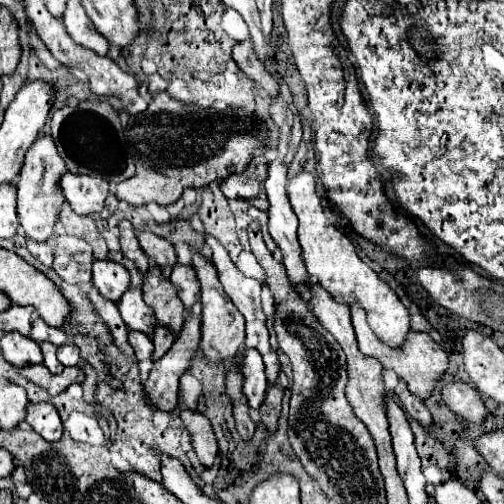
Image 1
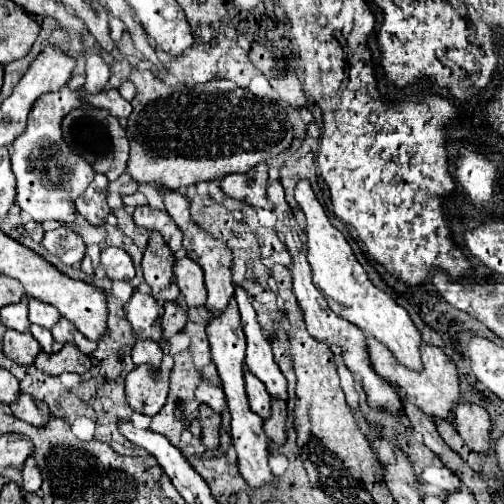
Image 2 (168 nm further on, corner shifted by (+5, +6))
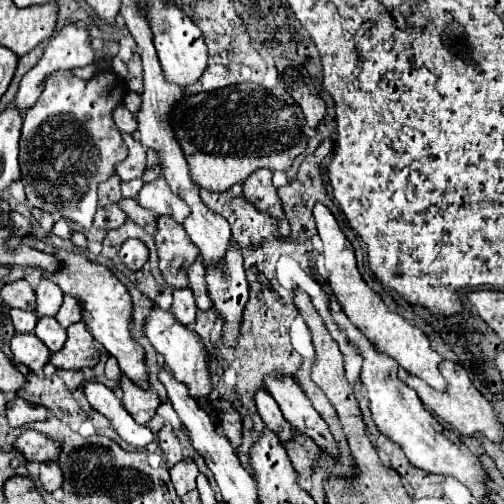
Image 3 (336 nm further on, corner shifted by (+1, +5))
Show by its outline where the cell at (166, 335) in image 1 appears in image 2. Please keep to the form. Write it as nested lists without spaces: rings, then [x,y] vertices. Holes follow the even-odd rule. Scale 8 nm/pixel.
[[[168,301],[164,305],[164,317],[162,317],[162,327],[164,327],[164,339],[170,339],[178,331],[184,329],[188,321],[186,309],[178,301]]]

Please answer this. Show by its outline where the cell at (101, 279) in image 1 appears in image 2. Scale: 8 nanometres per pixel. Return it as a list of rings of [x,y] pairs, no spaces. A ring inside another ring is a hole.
[[[106,247],[102,251],[102,269],[112,281],[130,281],[134,277],[134,263],[132,257],[118,247]]]

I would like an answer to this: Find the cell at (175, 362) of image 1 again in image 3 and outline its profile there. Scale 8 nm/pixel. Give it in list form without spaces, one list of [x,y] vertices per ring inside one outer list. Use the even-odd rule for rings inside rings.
[[[122,376],[122,380],[120,380],[120,388],[124,394],[122,404],[132,414],[132,418],[138,424],[148,424],[150,418],[156,414],[156,408],[160,406],[160,396],[156,392],[142,390],[126,376]]]

